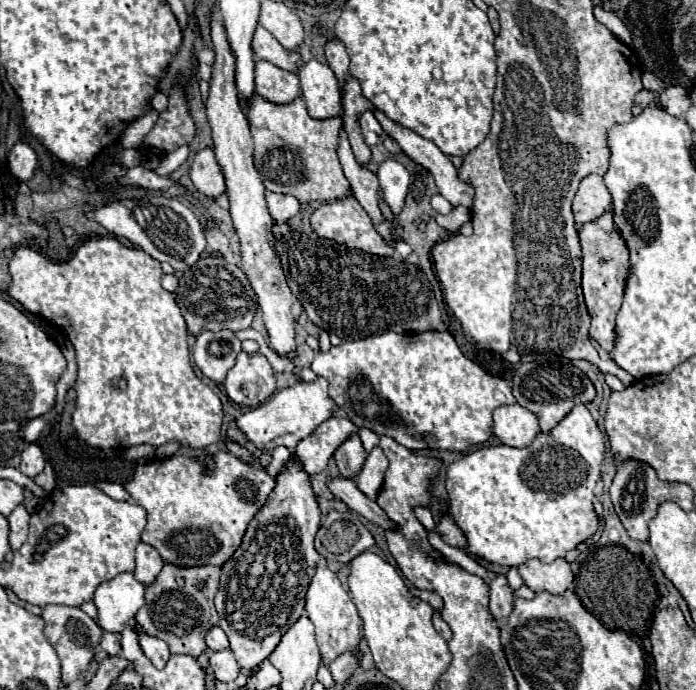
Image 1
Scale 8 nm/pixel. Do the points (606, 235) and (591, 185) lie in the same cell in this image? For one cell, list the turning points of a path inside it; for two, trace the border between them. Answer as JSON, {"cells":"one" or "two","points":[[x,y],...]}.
{"cells":"two","points":[[578,228],[583,227],[583,225],[587,223],[595,223],[597,219],[600,219],[600,216],[603,216],[606,212],[611,211]]}

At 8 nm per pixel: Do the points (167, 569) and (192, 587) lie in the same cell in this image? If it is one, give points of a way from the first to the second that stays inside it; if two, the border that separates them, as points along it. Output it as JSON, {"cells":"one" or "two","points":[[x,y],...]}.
{"cells":"one","points":[[189,575],[189,588]]}

